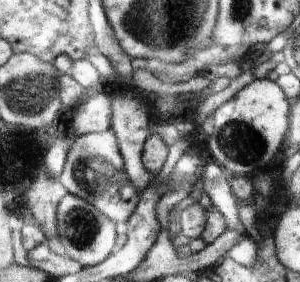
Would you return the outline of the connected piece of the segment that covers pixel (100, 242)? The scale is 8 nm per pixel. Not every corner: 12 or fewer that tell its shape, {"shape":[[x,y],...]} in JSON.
{"shape":[[66,194],[60,234],[84,266],[116,248],[118,226],[98,206]]}

